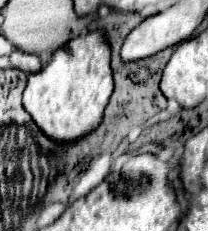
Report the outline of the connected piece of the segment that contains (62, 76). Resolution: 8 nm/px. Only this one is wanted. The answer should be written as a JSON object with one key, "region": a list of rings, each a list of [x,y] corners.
{"region":[[[90,32],[68,42],[64,50],[56,50],[52,62],[40,74],[28,76],[22,106],[48,138],[60,144],[72,144],[102,124],[112,88],[110,46],[102,32]]]}

